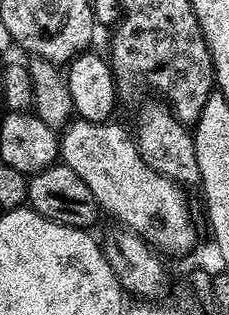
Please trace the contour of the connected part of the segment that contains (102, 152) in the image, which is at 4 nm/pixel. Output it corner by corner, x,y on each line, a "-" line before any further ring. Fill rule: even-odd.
77,118
70,121
60,132
60,160
80,178
84,178
84,186
92,190
96,198
99,209
110,216
115,216
119,220
123,229
137,232
143,240
149,242
159,253
166,254
170,251
174,256
182,256
185,252
190,252
194,248
194,243
198,240
198,232
194,229
194,224
190,221
190,204
186,201
183,185
160,175
152,166
144,162
144,158
138,153
138,145
135,137
130,136
115,122
97,124
87,120

